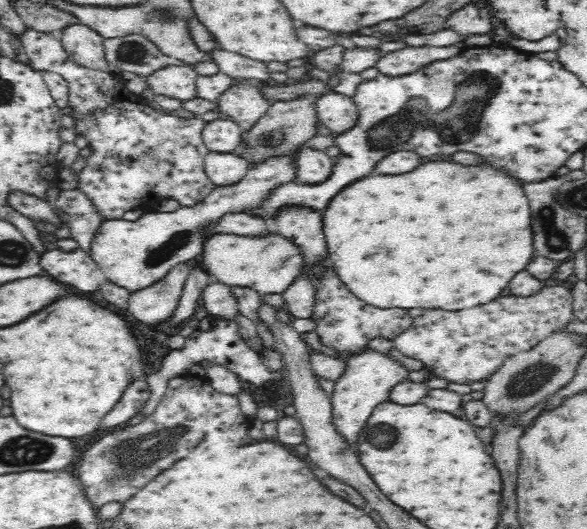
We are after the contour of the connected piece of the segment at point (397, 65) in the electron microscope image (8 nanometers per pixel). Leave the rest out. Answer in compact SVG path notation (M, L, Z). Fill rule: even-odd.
M465 41L445 48L444 46L442 48L440 46L406 47L385 54L376 67L380 73L386 76L406 76L418 72L423 66L436 60L446 60L446 58L458 56L465 48L468 48Z

